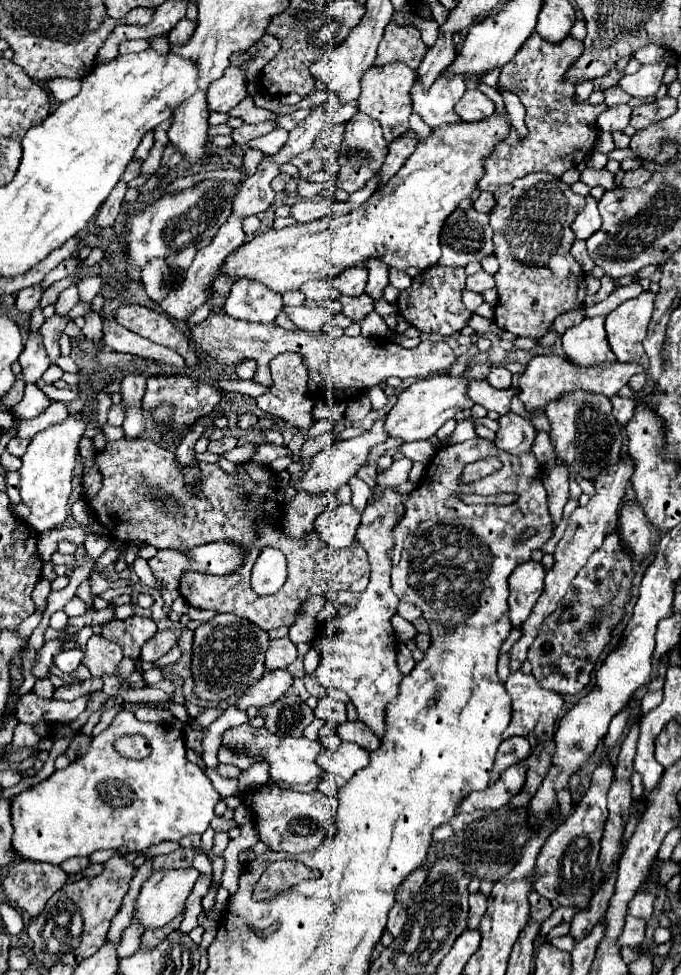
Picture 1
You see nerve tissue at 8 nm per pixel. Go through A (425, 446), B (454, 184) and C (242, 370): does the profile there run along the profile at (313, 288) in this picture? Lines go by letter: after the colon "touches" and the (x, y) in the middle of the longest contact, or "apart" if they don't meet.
A: apart
B: touches (313, 280)
C: apart

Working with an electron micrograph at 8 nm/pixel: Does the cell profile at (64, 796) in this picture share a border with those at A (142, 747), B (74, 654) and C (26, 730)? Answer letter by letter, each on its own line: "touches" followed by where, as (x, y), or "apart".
A: touches (132, 758)
B: apart
C: apart

